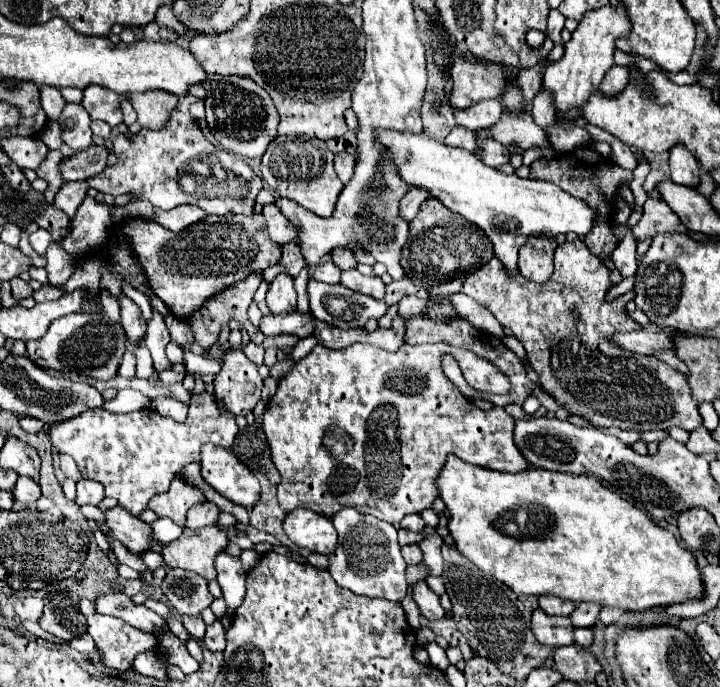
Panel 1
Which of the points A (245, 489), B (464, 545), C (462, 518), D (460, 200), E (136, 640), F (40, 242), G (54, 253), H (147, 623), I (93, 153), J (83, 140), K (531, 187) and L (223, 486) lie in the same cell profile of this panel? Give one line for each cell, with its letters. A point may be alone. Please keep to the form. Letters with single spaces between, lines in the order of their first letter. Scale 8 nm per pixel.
A L
B C
D K
E
F
G
H
I
J

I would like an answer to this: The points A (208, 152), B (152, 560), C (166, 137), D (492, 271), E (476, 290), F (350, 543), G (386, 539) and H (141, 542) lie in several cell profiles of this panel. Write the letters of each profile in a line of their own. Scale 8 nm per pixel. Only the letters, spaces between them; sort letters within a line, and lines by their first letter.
A C
B
D E
F G
H

